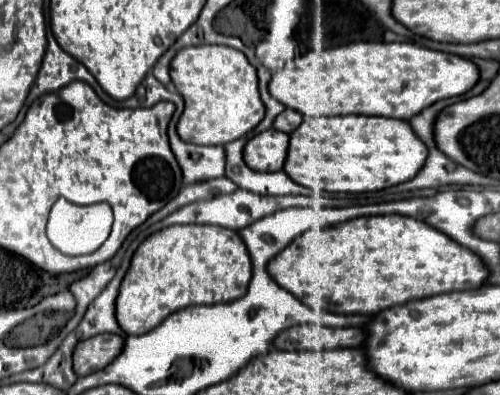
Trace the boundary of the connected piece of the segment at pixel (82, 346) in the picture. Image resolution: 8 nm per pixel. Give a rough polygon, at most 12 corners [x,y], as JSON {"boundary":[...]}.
{"boundary":[[103,333],[79,341],[73,371],[95,373],[119,355],[123,339]]}

